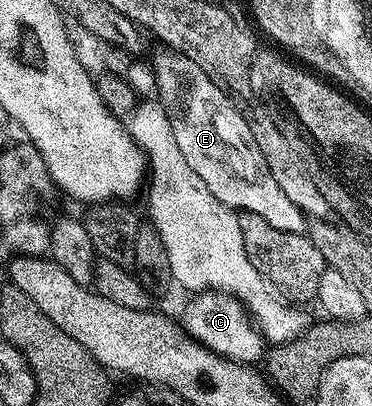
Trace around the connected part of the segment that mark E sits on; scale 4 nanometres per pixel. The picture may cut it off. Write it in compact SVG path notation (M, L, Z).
M174 48L163 49L152 59L158 81L156 94L166 109L176 144L180 152L184 152L184 160L188 160L192 172L208 184L208 190L216 200L231 210L247 210L256 216L264 216L274 228L306 234L307 217L292 200L288 200L288 196L284 196L284 192L280 192L280 184L276 184L264 160L264 152L260 152L256 136L252 136L252 128L235 99L206 74L196 60Z

